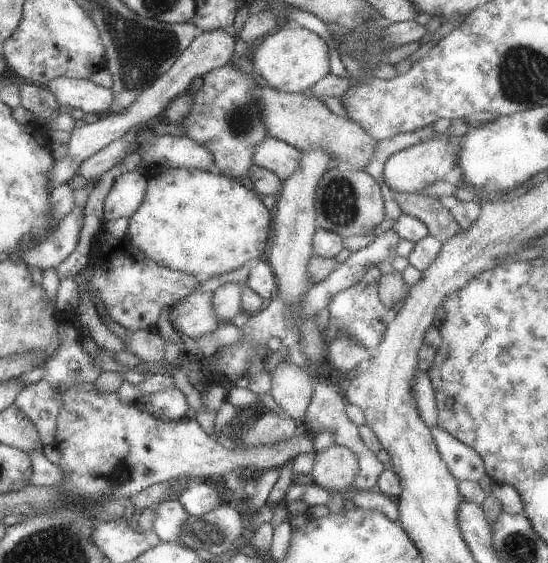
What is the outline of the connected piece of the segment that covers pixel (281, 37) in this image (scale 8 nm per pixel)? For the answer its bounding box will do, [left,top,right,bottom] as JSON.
[253,24,329,92]

